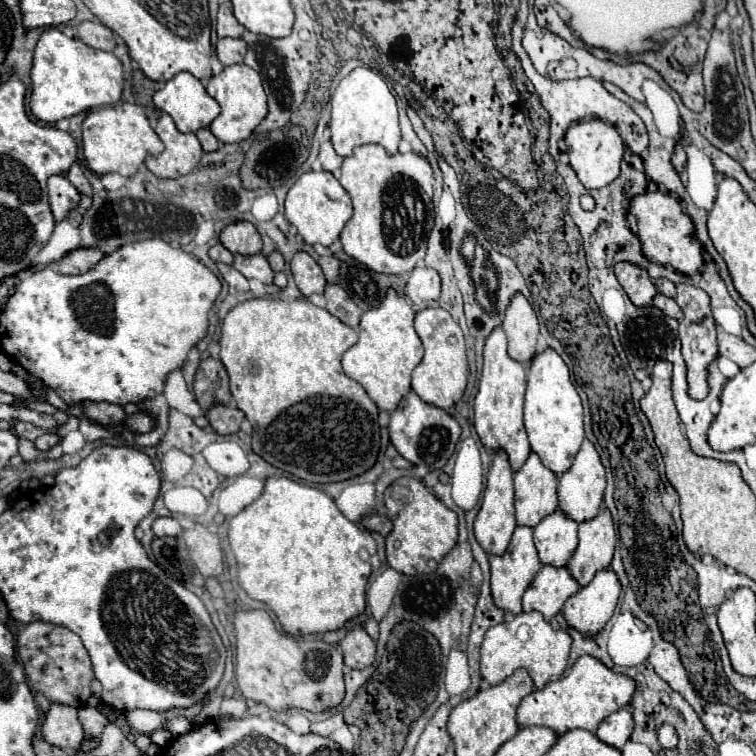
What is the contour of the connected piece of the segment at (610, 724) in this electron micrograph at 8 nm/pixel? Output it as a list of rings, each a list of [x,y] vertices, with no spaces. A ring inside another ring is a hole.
[[[621,708],[621,710],[613,712],[611,716],[607,716],[607,718],[599,724],[595,736],[597,736],[601,742],[605,742],[605,744],[609,744],[609,746],[613,746],[613,748],[617,748],[617,750],[621,750],[623,744],[629,740],[631,732],[633,732],[631,712],[629,712],[627,708]]]

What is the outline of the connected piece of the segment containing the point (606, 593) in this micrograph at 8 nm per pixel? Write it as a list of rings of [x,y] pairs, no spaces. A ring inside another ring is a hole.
[[[601,570],[563,606],[567,626],[585,638],[595,638],[613,616],[621,584],[613,570]]]

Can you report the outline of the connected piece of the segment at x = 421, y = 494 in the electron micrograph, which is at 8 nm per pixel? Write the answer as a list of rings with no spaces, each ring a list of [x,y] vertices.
[[[397,478],[389,484],[385,490],[385,508],[393,522],[393,530],[385,538],[389,568],[407,576],[433,572],[457,542],[457,514],[445,508],[443,502],[415,478]]]

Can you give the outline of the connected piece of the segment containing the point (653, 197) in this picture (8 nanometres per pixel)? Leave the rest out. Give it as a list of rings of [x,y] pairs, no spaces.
[[[645,192],[631,200],[629,212],[637,218],[637,238],[641,240],[641,252],[645,252],[647,260],[653,260],[661,266],[673,266],[681,274],[693,274],[701,268],[701,244],[693,238],[693,222],[691,218],[681,210],[679,202],[673,200],[669,194]]]

